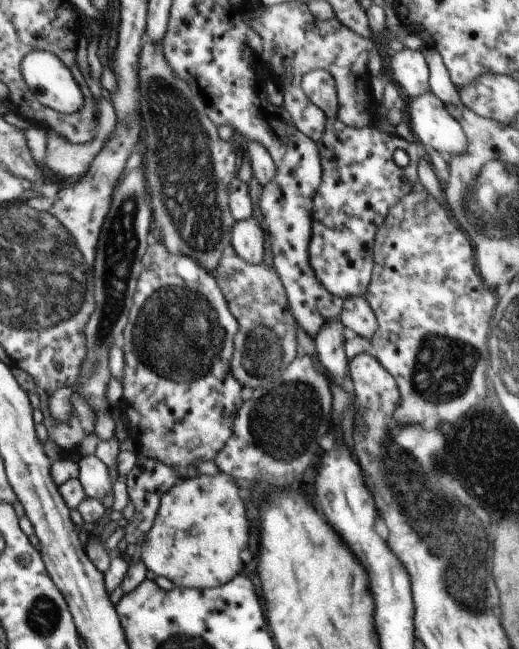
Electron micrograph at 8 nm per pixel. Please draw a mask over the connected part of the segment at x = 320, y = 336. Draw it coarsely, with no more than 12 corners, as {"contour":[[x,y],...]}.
{"contour":[[327,320],[312,338],[321,366],[347,384],[346,329]]}

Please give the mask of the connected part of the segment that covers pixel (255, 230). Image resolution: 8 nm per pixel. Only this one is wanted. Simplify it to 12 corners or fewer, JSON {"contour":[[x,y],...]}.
{"contour":[[253,215],[235,221],[232,252],[262,262],[264,230]]}

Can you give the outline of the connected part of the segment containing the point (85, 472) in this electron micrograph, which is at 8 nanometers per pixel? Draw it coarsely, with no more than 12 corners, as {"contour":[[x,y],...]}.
{"contour":[[95,455],[79,460],[80,479],[89,497],[111,492],[108,464]]}

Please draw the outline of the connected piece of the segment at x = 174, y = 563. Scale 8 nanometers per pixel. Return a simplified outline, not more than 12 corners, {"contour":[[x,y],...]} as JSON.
{"contour":[[231,476],[177,483],[141,560],[177,587],[241,570],[245,508]]}

